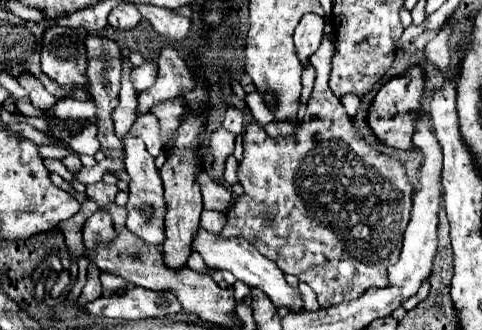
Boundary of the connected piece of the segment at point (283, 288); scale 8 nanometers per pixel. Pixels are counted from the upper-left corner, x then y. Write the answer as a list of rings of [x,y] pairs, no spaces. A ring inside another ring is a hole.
[[[199,230],[195,236],[195,250],[203,256],[203,260],[207,262],[207,266],[211,268],[219,268],[219,270],[229,270],[235,274],[237,280],[245,282],[251,288],[259,288],[263,290],[271,302],[275,306],[285,306],[289,310],[303,310],[303,302],[301,302],[301,294],[299,290],[293,290],[287,282],[283,272],[277,268],[275,262],[271,262],[269,258],[265,258],[261,252],[257,252],[257,248],[253,244],[249,244],[243,238],[223,238],[219,234],[211,234],[205,230]]]

